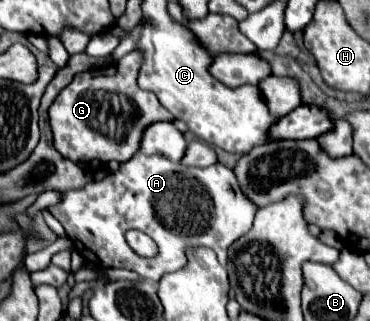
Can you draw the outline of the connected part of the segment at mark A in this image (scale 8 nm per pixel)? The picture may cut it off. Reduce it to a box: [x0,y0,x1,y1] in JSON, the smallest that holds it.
[47,152,257,282]

